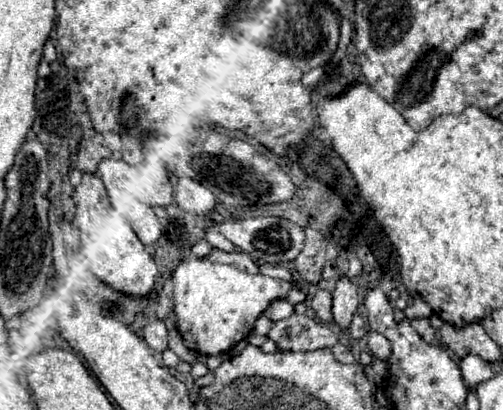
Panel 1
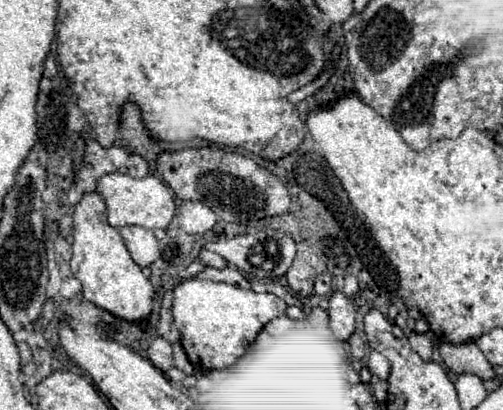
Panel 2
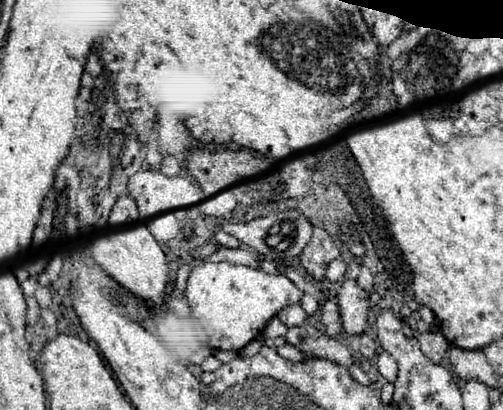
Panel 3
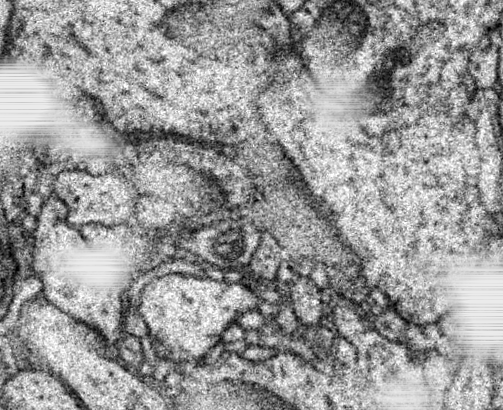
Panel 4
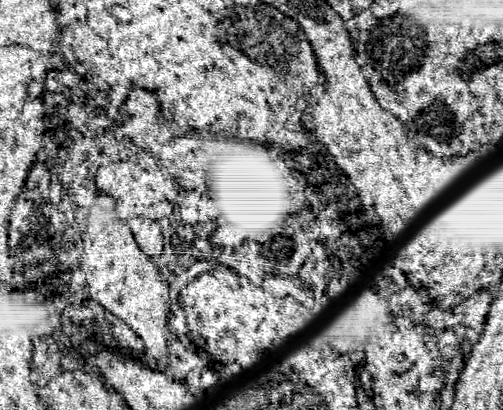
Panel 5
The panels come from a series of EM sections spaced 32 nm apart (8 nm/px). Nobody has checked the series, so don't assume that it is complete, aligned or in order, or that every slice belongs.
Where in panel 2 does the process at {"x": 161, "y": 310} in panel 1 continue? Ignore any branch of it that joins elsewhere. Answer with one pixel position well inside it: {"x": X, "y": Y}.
{"x": 166, "y": 326}

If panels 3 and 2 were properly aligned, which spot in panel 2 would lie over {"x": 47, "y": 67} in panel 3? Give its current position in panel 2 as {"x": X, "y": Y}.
{"x": 5, "y": 79}

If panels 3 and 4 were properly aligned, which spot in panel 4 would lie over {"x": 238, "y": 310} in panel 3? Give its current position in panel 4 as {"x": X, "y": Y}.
{"x": 193, "y": 321}

